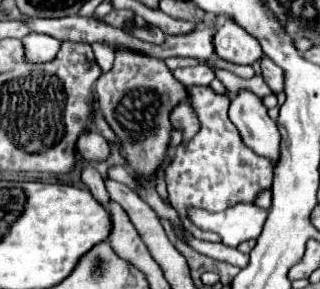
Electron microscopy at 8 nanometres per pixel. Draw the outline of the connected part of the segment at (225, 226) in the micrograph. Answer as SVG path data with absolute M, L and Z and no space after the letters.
M237 203L221 213L207 213L191 208L188 214L197 227L215 231L221 235L225 245L237 247L243 241L259 237L269 211L257 207L255 203Z

